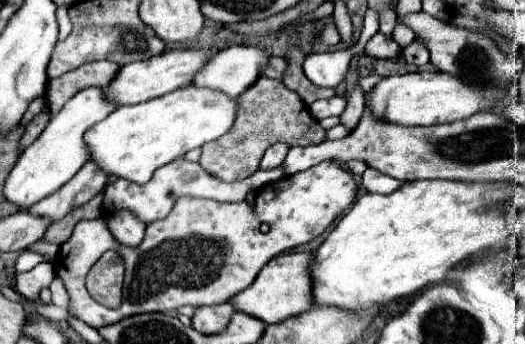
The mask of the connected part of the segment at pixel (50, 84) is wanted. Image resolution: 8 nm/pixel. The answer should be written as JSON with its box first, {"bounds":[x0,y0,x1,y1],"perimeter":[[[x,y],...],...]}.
{"bounds":[47,61,117,117],"perimeter":[[[93,61],[93,63],[85,63],[57,79],[49,79],[47,81],[47,99],[49,99],[49,111],[55,117],[61,107],[79,91],[87,89],[87,87],[101,87],[105,83],[109,83],[109,79],[117,73],[117,65],[115,63],[105,63],[105,61]]]}

